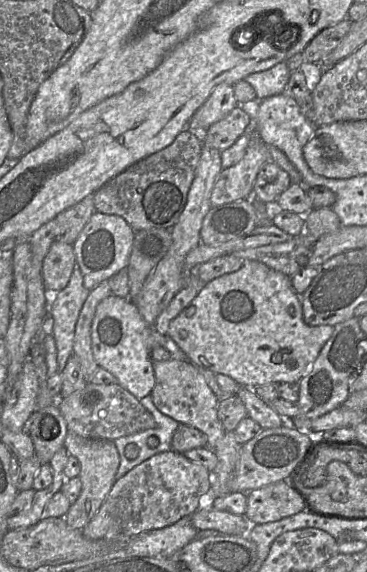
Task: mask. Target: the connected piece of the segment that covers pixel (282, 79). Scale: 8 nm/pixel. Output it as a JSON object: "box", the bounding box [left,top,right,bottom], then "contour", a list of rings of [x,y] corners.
{"box":[243,62,292,101],"contour":[[[285,62],[278,63],[268,70],[252,73],[243,80],[251,84],[257,101],[286,92],[292,71]]]}

